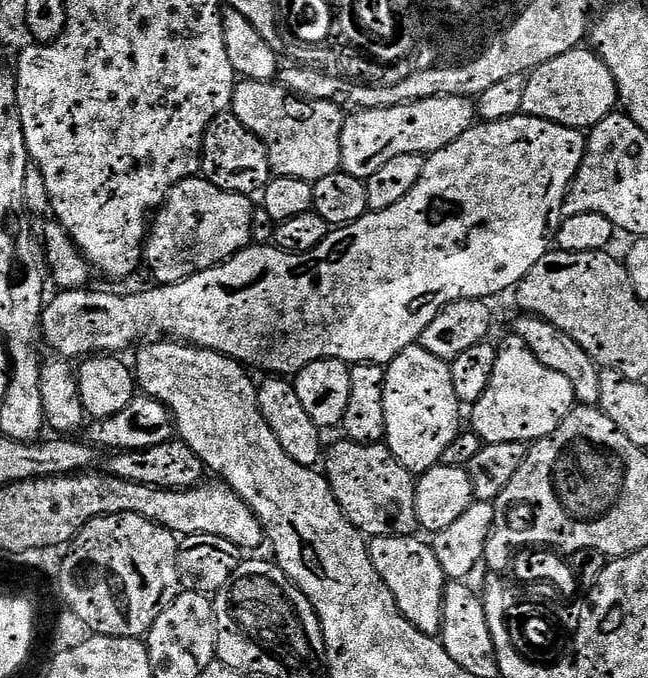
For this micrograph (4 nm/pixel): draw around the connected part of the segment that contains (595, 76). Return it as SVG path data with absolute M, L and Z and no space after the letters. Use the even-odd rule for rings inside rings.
M587 47L575 48L562 54L533 72L527 73L525 93L522 99L523 115L549 120L562 126L591 130L598 122L611 116L618 104L614 74L595 52Z

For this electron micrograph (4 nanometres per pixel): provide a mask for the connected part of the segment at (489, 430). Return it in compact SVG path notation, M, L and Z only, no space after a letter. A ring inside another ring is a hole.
M509 338L496 353L494 374L486 394L471 405L472 428L484 444L494 442L522 442L531 445L558 430L572 409L577 407L574 386L563 374L542 366L526 346L526 342Z

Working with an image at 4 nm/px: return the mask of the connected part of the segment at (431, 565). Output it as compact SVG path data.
M373 536L368 553L374 562L374 570L382 574L382 582L390 586L398 610L414 627L427 636L439 637L444 631L444 589L446 577L442 565L427 539L414 536Z

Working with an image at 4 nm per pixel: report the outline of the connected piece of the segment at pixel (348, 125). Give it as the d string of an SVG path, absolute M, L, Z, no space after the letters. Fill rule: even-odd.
M435 96L421 100L406 100L391 104L389 108L361 108L353 111L342 126L343 172L367 182L386 162L401 154L418 154L425 158L450 146L466 130L477 123L477 105L467 96Z

